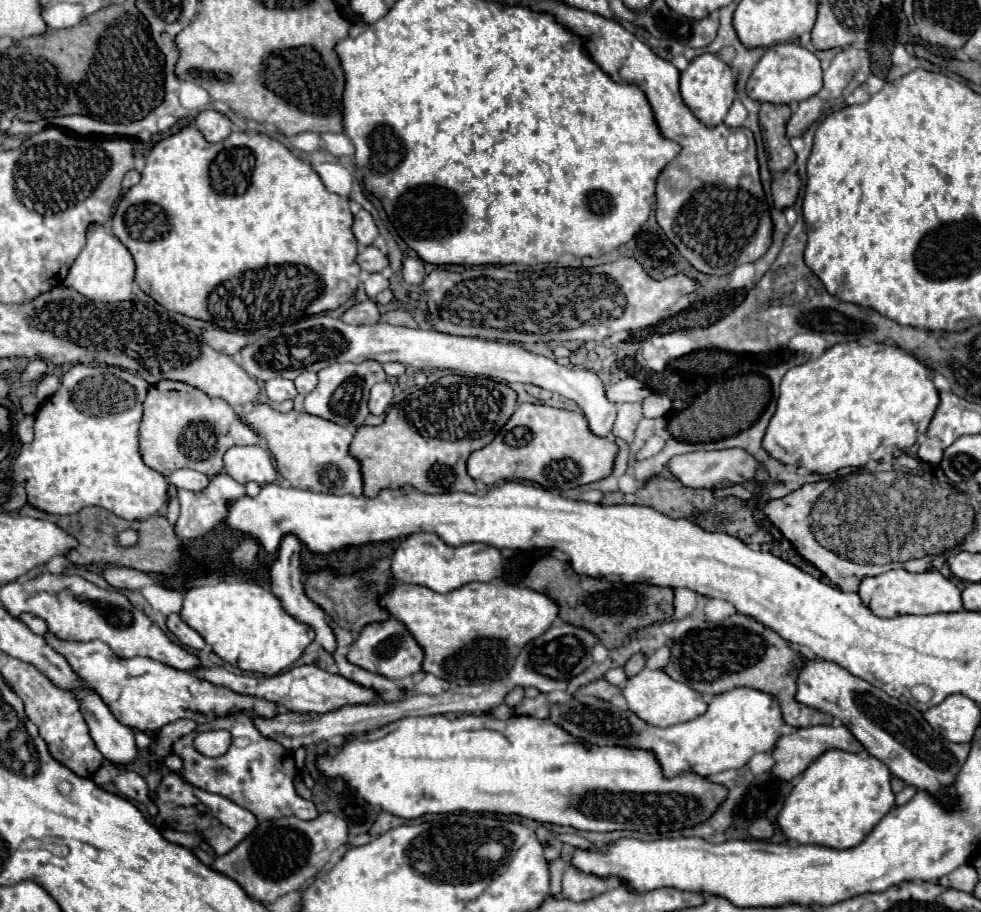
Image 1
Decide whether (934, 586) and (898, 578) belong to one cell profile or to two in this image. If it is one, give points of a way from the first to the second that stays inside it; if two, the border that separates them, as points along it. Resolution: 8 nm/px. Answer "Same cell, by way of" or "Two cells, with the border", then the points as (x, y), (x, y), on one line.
Same cell, by way of (916, 588)

